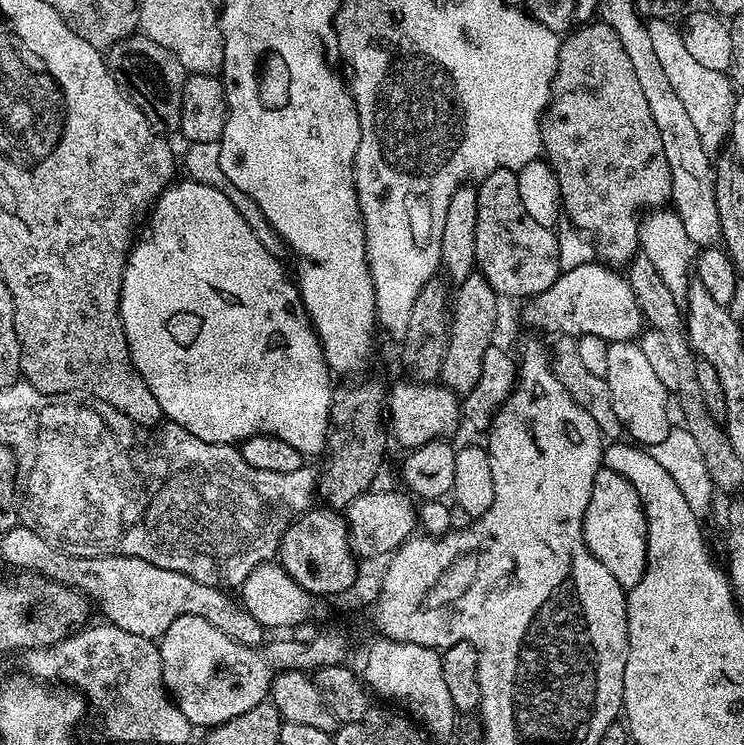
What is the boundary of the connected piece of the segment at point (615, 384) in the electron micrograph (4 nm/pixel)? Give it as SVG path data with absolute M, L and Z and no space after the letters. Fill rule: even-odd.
M630 340L609 343L604 379L610 386L614 414L618 414L618 422L623 426L625 433L640 446L651 446L662 442L670 427L670 421L668 421L670 392L654 375L654 370L646 354L642 354L639 343Z

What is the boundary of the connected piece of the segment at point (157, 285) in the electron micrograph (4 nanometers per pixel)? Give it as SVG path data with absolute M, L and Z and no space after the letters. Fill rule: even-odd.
M180 179L169 184L152 205L147 213L148 221L141 232L139 229L132 247L128 250L128 261L124 263L120 287L120 317L132 355L132 364L146 382L146 386L150 386L150 394L158 398L161 413L179 428L190 430L190 434L202 438L202 442L239 445L252 436L273 436L282 438L282 442L290 442L290 446L294 446L294 450L298 450L305 457L311 458L319 452L321 455L328 443L328 426L334 411L334 376L324 360L320 339L308 318L308 311L304 309L295 279L289 273L288 276L284 273L284 268L280 265L281 257L266 250L266 246L258 242L254 230L246 226L246 218L242 218L242 214L234 210L234 202L230 202L230 198L222 194L222 190L214 190L214 186L206 186L197 180Z

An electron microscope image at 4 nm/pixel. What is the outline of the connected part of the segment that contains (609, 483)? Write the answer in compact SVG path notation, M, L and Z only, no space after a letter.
M601 467L595 476L590 502L583 522L584 544L623 588L633 588L641 581L648 557L644 509L637 491L628 479Z

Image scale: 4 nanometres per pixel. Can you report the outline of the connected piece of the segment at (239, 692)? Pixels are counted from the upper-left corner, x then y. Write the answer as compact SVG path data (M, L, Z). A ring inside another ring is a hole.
M183 615L159 639L164 686L193 727L216 727L263 703L278 672L313 673L322 665L305 640L282 638L259 648L246 647L197 615Z

